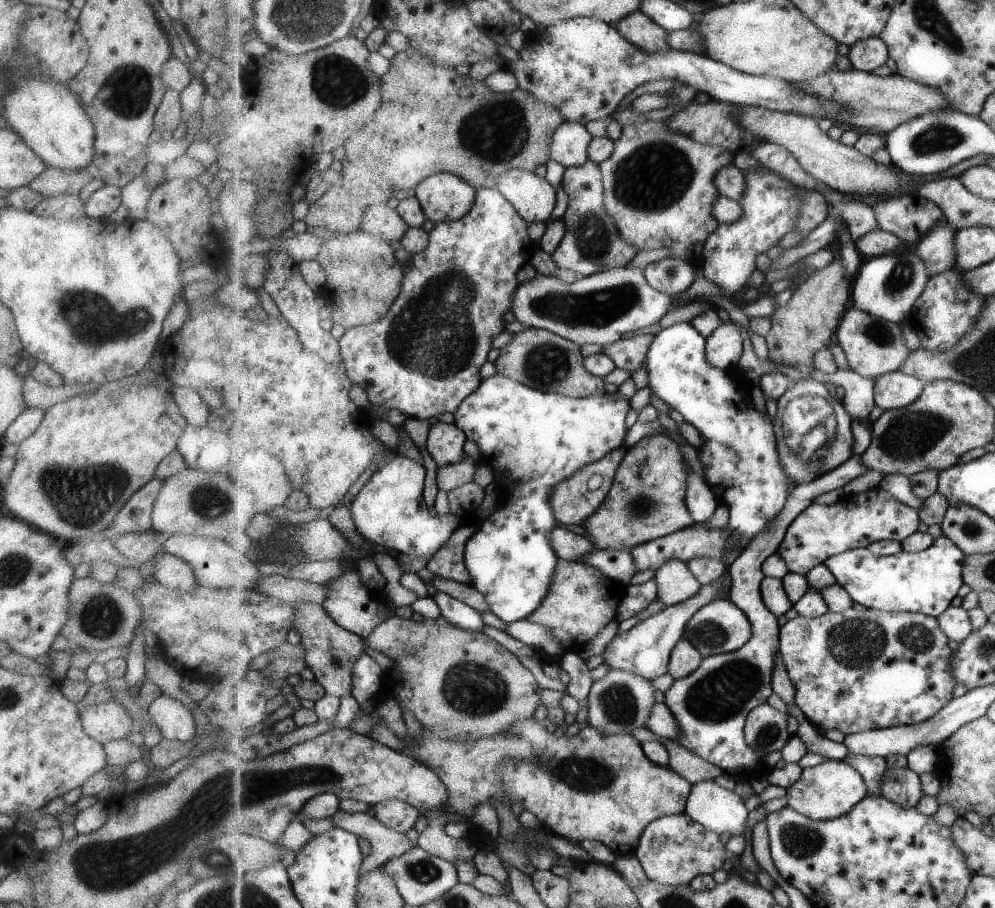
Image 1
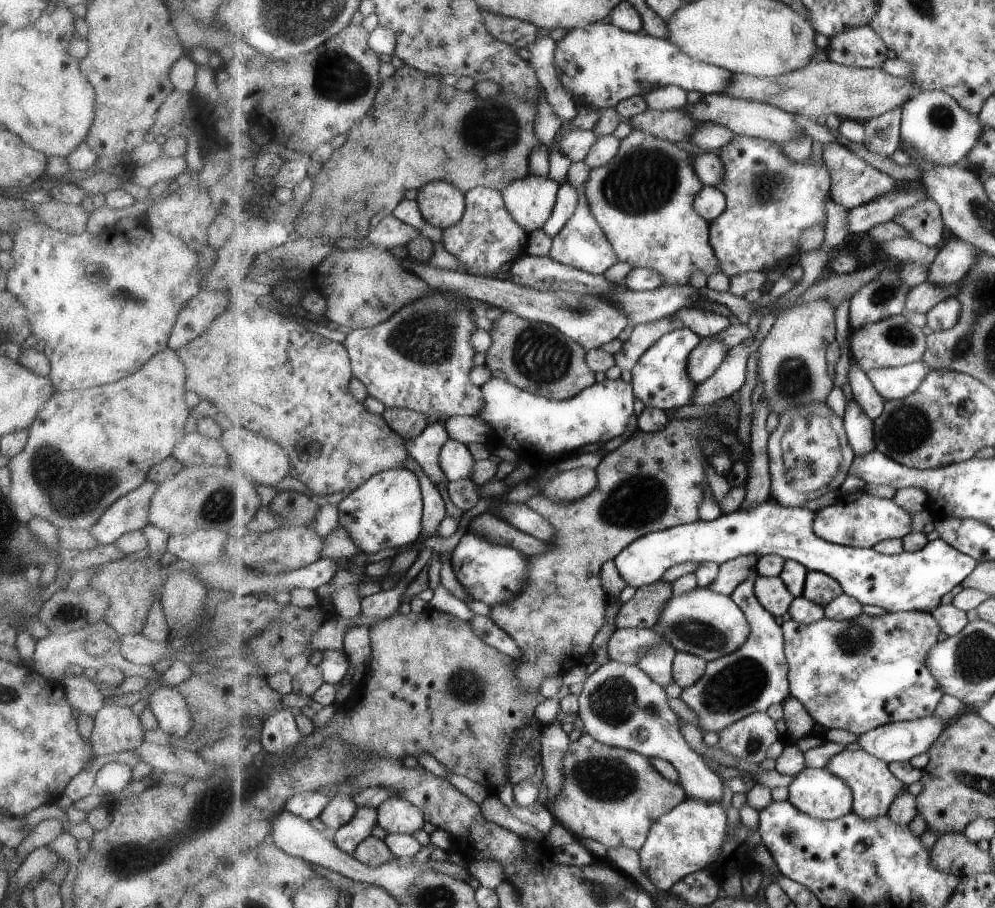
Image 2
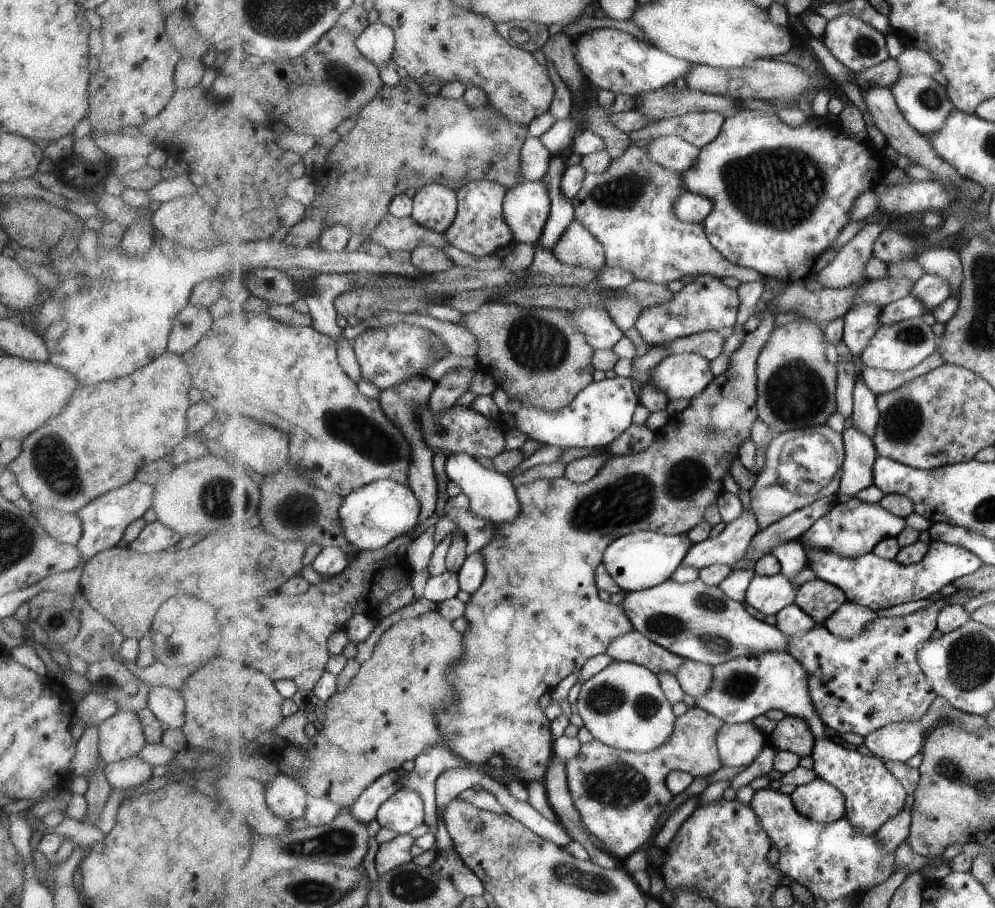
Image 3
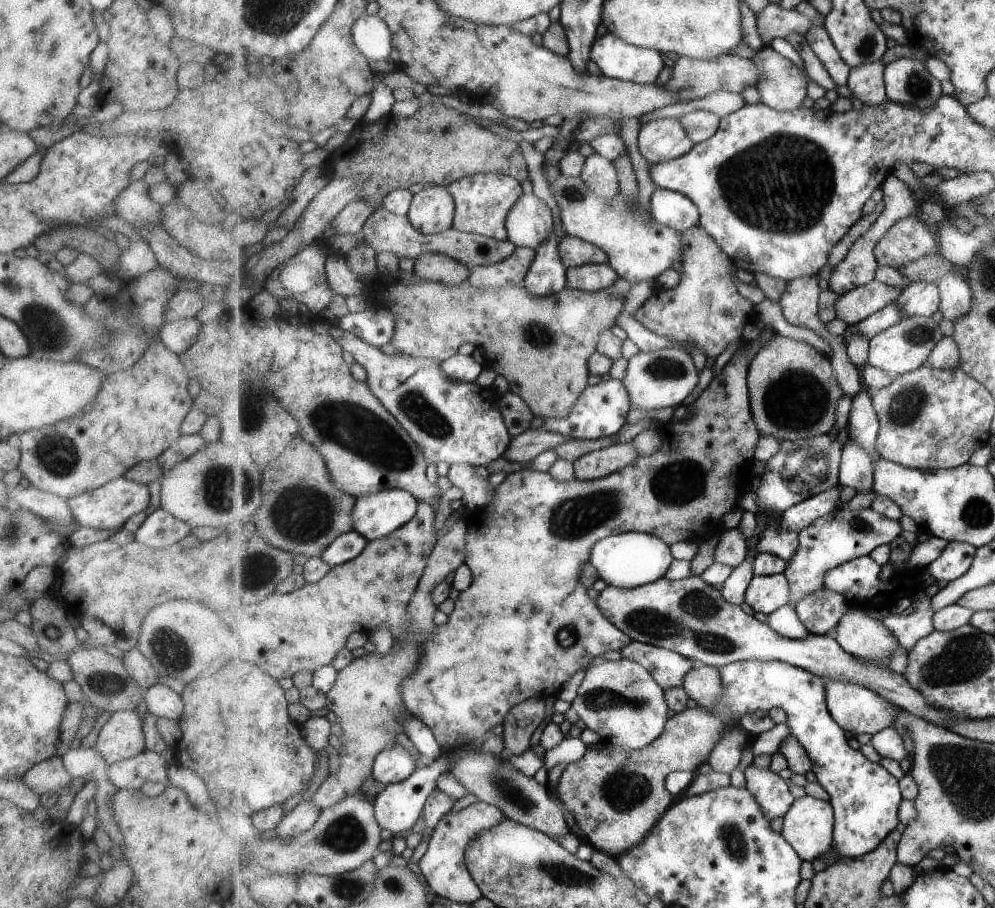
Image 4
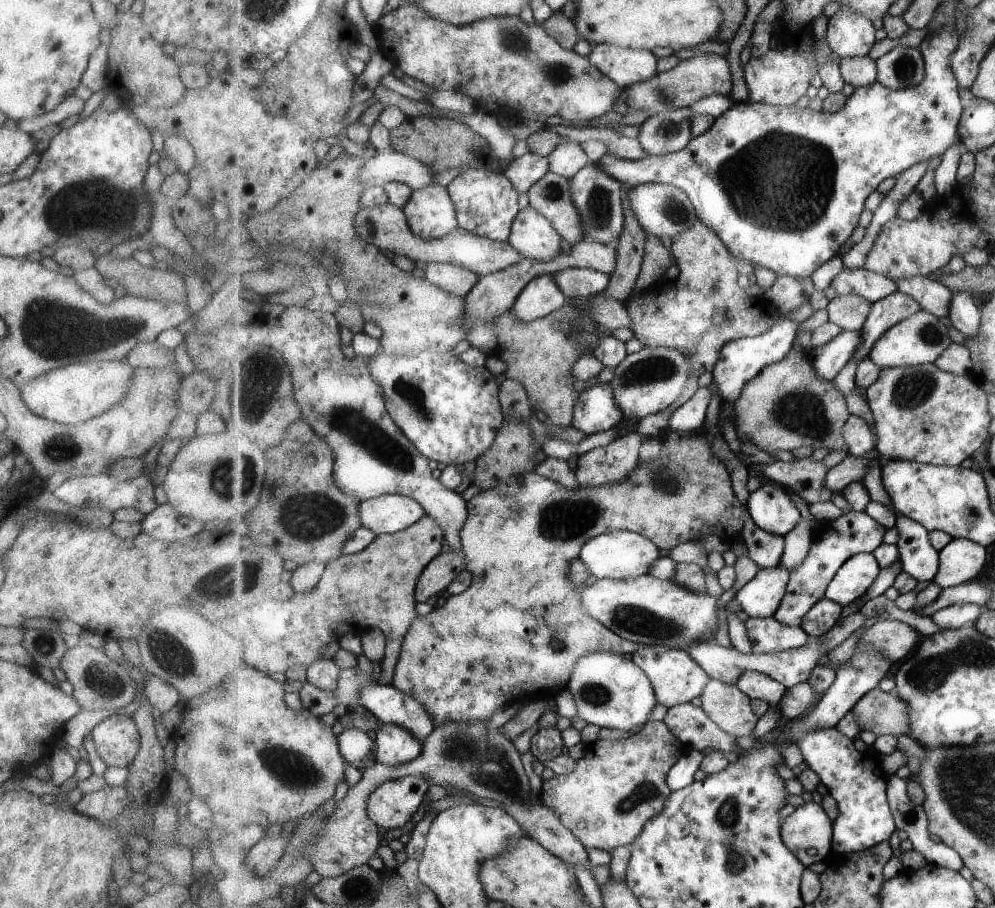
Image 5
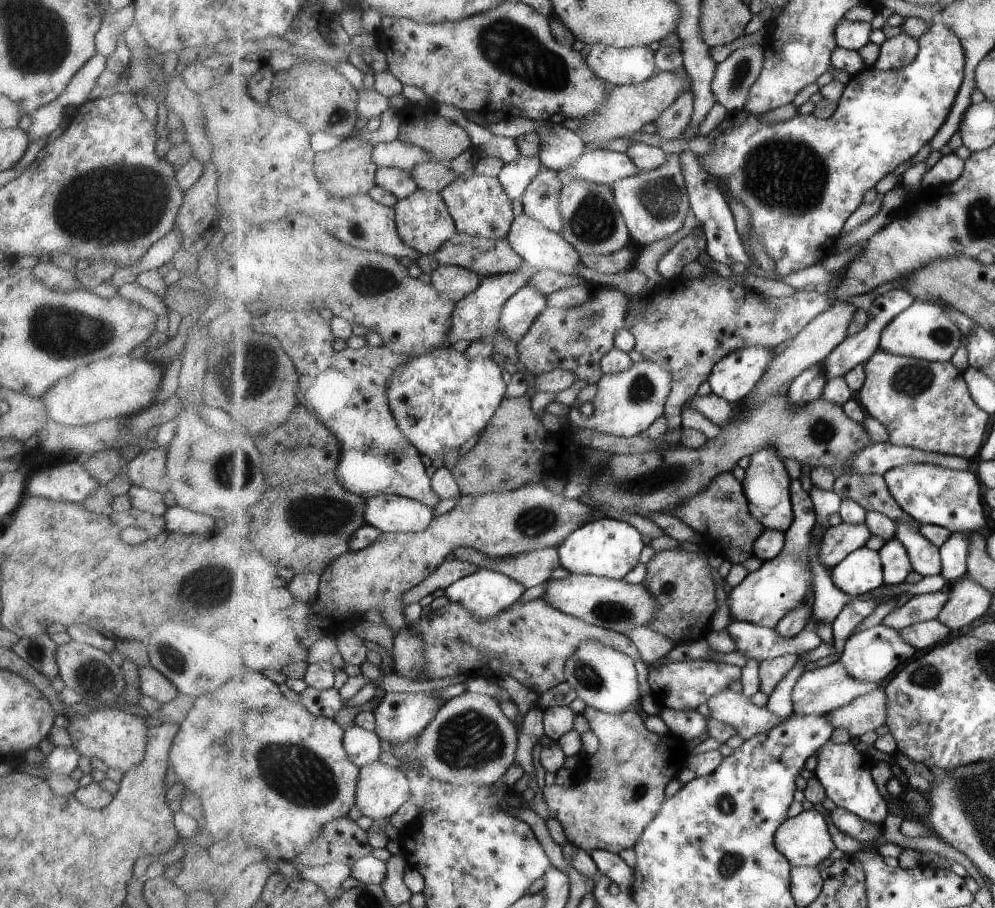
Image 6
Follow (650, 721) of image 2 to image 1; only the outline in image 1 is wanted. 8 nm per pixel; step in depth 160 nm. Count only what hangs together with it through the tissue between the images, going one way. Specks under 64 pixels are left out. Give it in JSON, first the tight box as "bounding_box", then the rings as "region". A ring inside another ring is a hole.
{"bounding_box":[587,667,749,836],"region":[[[611,667],[609,672],[593,683],[587,698],[588,722],[606,735],[631,735],[646,726],[656,705],[655,686],[644,676]],[[714,779],[702,780],[692,784],[692,792],[689,795],[686,808],[694,821],[700,822],[710,829],[715,829],[722,836],[737,836],[738,833],[744,835],[745,830],[747,830],[749,810],[743,804],[741,796],[737,792],[719,786]]]}

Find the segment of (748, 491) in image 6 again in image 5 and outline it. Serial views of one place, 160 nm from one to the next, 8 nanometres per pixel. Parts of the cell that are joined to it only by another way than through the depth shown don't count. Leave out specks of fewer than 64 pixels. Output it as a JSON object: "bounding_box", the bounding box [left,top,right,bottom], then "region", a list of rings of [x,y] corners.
{"bounding_box":[747,482,803,538],"region":[[[772,482],[750,493],[747,506],[753,521],[765,532],[786,538],[803,519],[783,486]]]}

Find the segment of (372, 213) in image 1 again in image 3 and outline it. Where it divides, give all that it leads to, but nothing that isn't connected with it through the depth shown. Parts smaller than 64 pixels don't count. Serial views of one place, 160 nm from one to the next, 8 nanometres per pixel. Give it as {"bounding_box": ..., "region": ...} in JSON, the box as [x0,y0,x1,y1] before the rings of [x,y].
{"bounding_box":[371,213,449,254],"region":[[[390,213],[379,222],[376,230],[373,230],[371,241],[389,251],[407,251],[410,254],[419,244],[429,244],[441,249],[449,245],[445,233],[428,230],[412,216],[397,218]]]}

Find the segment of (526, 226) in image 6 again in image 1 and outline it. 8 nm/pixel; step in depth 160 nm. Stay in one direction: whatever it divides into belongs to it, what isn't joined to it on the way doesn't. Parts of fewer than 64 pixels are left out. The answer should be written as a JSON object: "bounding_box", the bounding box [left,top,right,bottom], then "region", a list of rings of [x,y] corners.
{"bounding_box":[497,169,558,222],"region":[[[513,169],[505,173],[497,188],[516,206],[528,222],[547,222],[558,201],[558,190],[535,171]]]}

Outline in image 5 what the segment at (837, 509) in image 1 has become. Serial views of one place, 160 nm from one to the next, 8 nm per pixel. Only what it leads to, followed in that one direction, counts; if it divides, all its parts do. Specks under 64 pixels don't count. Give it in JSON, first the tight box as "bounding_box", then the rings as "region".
{"bounding_box":[775,510,887,626],"region":[[[852,510],[843,513],[830,523],[825,523],[816,535],[805,562],[799,568],[789,570],[791,577],[788,594],[785,596],[780,610],[775,614],[775,618],[789,626],[801,626],[805,614],[808,614],[809,610],[817,605],[817,602],[826,597],[829,584],[833,578],[836,578],[837,572],[845,565],[845,562],[860,553],[874,553],[883,544],[885,531],[887,528],[869,516],[866,511]]]}

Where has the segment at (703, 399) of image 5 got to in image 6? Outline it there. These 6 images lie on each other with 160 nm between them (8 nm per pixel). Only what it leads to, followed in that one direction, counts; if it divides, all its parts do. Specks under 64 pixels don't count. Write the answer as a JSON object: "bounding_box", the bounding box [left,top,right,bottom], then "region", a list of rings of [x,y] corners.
{"bounding_box":[710,347,776,403],"region":[[[745,347],[744,349],[733,351],[714,366],[710,374],[712,389],[718,395],[721,395],[721,398],[728,399],[730,403],[738,403],[740,398],[749,394],[756,382],[760,381],[764,370],[768,369],[768,366],[772,364],[773,357],[776,356],[771,357],[769,349],[761,347]]]}

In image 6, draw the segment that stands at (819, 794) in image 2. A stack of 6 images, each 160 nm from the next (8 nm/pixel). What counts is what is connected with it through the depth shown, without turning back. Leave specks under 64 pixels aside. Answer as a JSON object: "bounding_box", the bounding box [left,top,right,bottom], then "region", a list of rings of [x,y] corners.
{"bounding_box":[776,807,835,868],"region":[[[815,807],[788,818],[776,832],[776,847],[795,867],[817,868],[835,850],[828,820]]]}

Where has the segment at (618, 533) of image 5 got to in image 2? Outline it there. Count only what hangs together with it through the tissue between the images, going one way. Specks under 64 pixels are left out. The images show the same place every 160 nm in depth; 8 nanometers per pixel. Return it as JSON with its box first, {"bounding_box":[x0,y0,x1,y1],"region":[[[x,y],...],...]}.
{"bounding_box":[614,496,978,613],"region":[[[769,496],[757,508],[738,509],[734,513],[717,518],[715,521],[700,519],[693,523],[647,534],[647,536],[641,537],[627,546],[625,550],[621,550],[614,562],[617,564],[621,576],[625,578],[627,585],[639,589],[660,581],[663,574],[673,566],[681,566],[681,564],[687,564],[687,562],[697,562],[697,564],[717,562],[721,566],[729,560],[745,556],[745,554],[747,556],[749,554],[757,554],[757,556],[780,555],[786,560],[795,560],[803,564],[810,572],[823,572],[835,578],[841,584],[844,593],[859,600],[863,605],[881,607],[890,612],[923,611],[930,613],[941,606],[941,598],[945,594],[951,592],[955,586],[961,585],[969,577],[969,574],[977,569],[978,561],[975,558],[956,550],[949,545],[947,540],[940,537],[929,542],[923,550],[918,552],[904,551],[897,555],[883,555],[876,552],[874,548],[847,547],[823,540],[812,530],[815,518],[816,514],[813,510],[783,506],[781,502],[777,502],[776,496]]]}

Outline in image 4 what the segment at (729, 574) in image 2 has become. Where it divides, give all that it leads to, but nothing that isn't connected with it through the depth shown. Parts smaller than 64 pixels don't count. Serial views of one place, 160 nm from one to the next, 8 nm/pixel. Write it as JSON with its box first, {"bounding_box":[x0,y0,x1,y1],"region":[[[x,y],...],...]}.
{"bounding_box":[782,484,843,532],"region":[[[841,484],[833,486],[825,492],[791,506],[782,515],[783,526],[789,528],[789,530],[795,530],[795,532],[801,532],[814,524],[819,518],[831,514],[842,504],[841,488],[843,488]]]}

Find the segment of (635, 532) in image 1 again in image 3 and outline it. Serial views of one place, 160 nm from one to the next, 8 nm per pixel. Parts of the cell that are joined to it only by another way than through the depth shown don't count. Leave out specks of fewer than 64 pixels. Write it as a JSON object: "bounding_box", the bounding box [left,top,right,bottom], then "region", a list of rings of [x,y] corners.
{"bounding_box":[437,317,775,783],"region":[[[774,317],[765,318],[754,332],[746,333],[744,343],[733,353],[731,360],[731,368],[729,372],[725,372],[723,376],[716,376],[715,380],[709,384],[702,394],[693,399],[693,404],[681,414],[669,419],[669,422],[663,430],[655,432],[655,440],[647,446],[647,450],[643,452],[635,452],[635,454],[627,455],[611,455],[607,460],[607,464],[601,468],[601,471],[589,482],[585,484],[571,482],[571,480],[562,477],[557,479],[539,479],[529,484],[523,484],[516,488],[517,496],[521,500],[521,516],[515,522],[505,522],[499,524],[501,532],[497,534],[497,538],[493,542],[489,542],[487,548],[481,550],[481,554],[485,554],[485,562],[489,562],[489,576],[483,584],[481,590],[477,594],[473,594],[470,602],[466,604],[464,618],[471,622],[469,632],[465,632],[465,654],[463,654],[463,662],[457,662],[457,666],[453,666],[453,670],[449,670],[449,678],[453,684],[457,686],[461,698],[455,706],[449,706],[445,710],[441,710],[437,714],[437,722],[441,724],[441,730],[445,730],[445,738],[449,738],[449,746],[453,746],[453,750],[468,762],[483,766],[489,764],[492,756],[503,756],[504,764],[507,767],[517,770],[521,774],[521,780],[525,783],[542,783],[546,778],[549,769],[549,762],[552,762],[554,756],[554,744],[556,739],[553,737],[552,721],[545,716],[545,710],[539,708],[539,700],[547,692],[552,692],[554,687],[565,680],[569,674],[575,671],[581,671],[587,662],[598,655],[607,653],[609,646],[612,646],[615,638],[620,638],[623,634],[628,634],[636,627],[633,626],[629,614],[625,614],[623,606],[611,605],[603,602],[599,598],[599,588],[597,587],[596,569],[604,562],[605,550],[619,540],[623,536],[627,536],[633,532],[639,531],[656,531],[670,536],[689,533],[693,528],[697,527],[699,522],[705,518],[705,512],[709,506],[718,505],[717,500],[724,493],[725,476],[730,474],[733,462],[739,459],[739,450],[741,446],[751,440],[751,432],[755,428],[755,422],[759,419],[758,410],[758,377],[757,366],[761,352],[765,349],[765,344],[769,342],[771,334],[775,328]]]}

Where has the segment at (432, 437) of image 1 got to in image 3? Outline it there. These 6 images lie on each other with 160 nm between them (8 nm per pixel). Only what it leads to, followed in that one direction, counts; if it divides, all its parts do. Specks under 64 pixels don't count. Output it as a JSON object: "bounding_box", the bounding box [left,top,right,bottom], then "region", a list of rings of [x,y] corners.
{"bounding_box":[445,454,521,524],"region":[[[459,454],[447,457],[445,472],[449,481],[457,482],[463,488],[463,493],[470,500],[468,508],[471,508],[475,516],[498,524],[515,522],[521,516],[521,500],[517,496],[512,480],[499,472],[484,468],[477,462],[475,456]]]}

